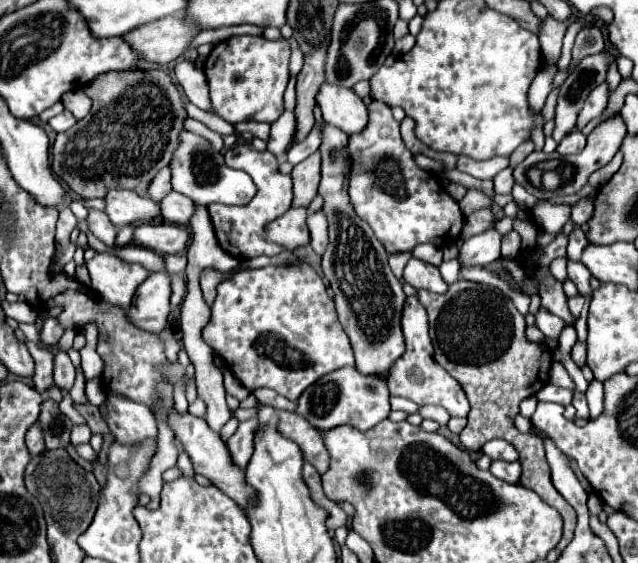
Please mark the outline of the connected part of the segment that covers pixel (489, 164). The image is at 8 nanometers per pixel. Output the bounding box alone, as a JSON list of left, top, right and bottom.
[457,156,509,180]

